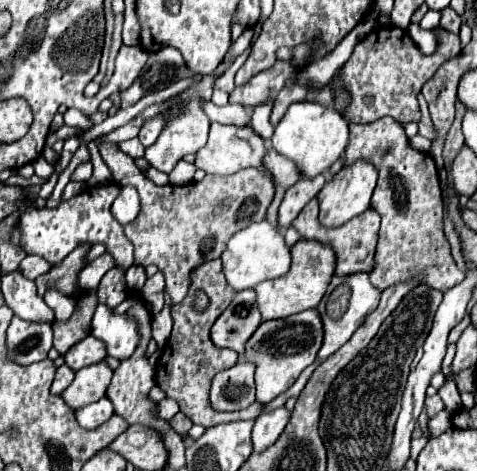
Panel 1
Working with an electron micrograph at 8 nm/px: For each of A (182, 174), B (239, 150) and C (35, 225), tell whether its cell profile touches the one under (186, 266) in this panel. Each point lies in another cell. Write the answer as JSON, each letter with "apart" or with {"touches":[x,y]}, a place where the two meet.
{"A":{"touches":[180,184]},"B":{"touches":[240,170]},"C":{"touches":[131,243]}}

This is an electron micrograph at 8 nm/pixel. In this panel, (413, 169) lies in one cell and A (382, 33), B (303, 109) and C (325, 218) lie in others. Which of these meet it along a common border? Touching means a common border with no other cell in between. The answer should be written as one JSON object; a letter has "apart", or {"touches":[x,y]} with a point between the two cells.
{"A":{"touches":[377,119]},"B":{"touches":[348,140]},"C":{"touches":[377,175]}}

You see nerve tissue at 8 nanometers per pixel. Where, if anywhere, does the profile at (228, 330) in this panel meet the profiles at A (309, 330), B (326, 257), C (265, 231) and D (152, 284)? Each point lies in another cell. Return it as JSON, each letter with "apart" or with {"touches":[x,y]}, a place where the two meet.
{"A":{"touches":[249,338]},"B":{"touches":[257,305]},"C":{"touches":[244,290]},"D":"apart"}

